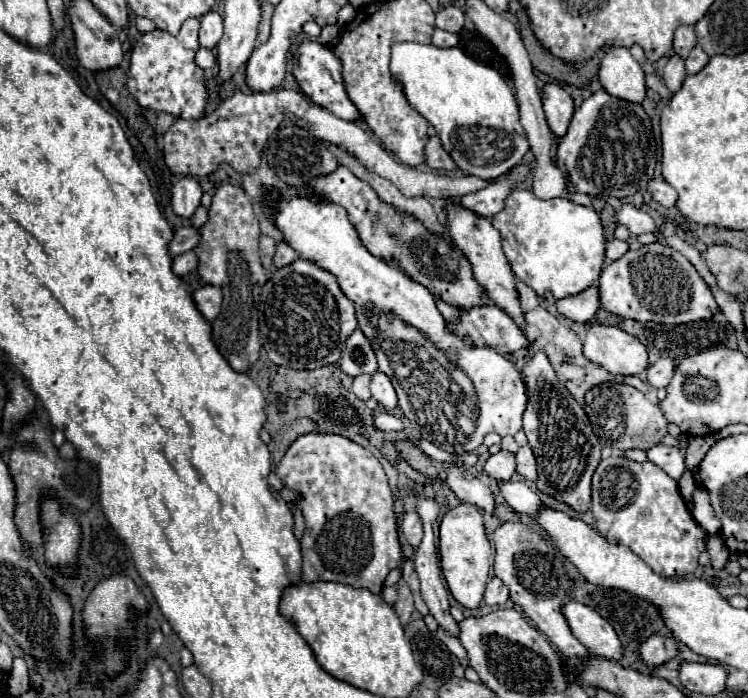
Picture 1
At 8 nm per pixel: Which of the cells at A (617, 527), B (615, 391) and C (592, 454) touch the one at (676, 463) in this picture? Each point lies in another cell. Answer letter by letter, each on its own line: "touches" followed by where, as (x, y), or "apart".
A: touches (662, 469)
B: touches (652, 446)
C: apart

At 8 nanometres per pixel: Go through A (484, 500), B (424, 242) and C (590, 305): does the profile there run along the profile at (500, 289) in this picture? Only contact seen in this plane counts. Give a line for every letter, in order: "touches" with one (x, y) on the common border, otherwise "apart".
A: apart
B: touches (471, 267)
C: apart

